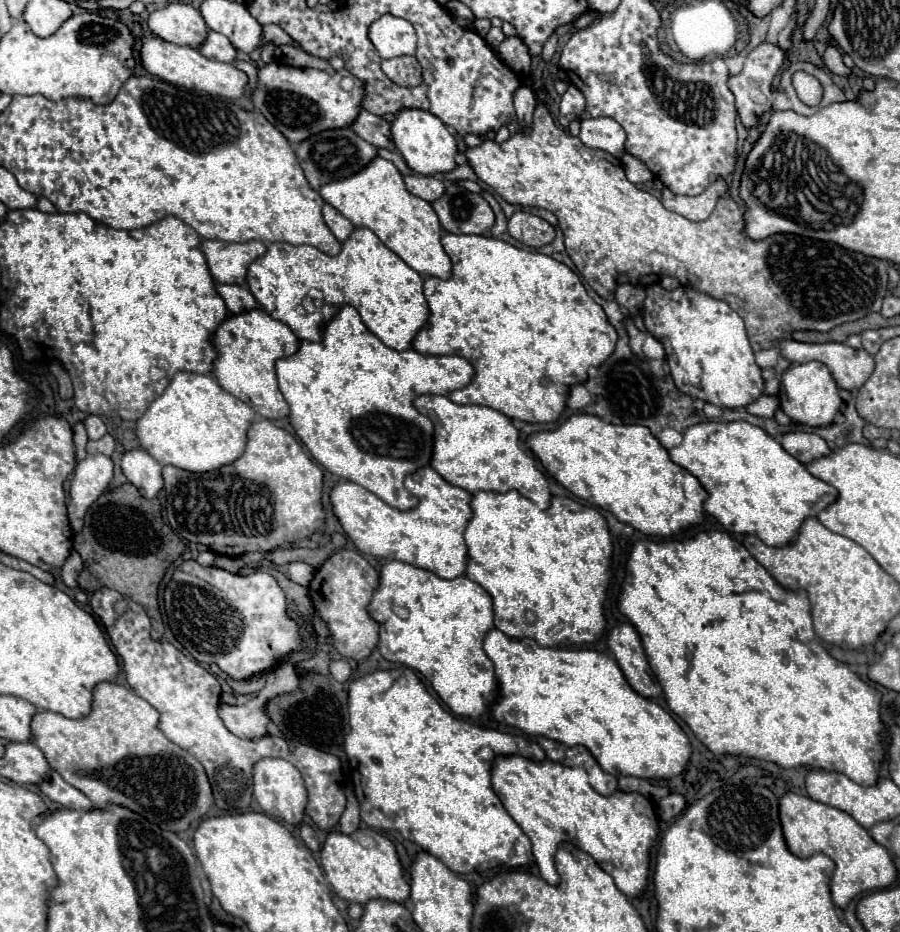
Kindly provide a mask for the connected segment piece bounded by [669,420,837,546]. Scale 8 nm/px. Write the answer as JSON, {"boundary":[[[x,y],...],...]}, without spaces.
{"boundary":[[[705,420],[683,432],[683,442],[669,450],[675,464],[691,472],[707,490],[705,512],[715,516],[727,532],[755,534],[767,546],[795,540],[801,522],[817,516],[837,498],[837,490],[811,476],[801,462],[783,450],[765,430],[749,422]]]}

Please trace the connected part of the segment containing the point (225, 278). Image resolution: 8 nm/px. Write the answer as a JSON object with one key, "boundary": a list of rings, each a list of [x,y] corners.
{"boundary":[[[203,240],[201,248],[207,258],[209,272],[219,284],[245,284],[249,264],[267,252],[265,244],[259,240],[249,240],[241,244]]]}

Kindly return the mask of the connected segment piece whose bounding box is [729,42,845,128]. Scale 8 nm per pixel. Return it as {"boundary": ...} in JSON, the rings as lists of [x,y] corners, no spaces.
{"boundary":[[[763,42],[763,44],[759,44],[757,48],[753,48],[753,50],[747,54],[743,70],[741,70],[737,76],[731,76],[731,78],[729,78],[729,88],[731,88],[731,92],[735,94],[737,112],[739,112],[741,124],[743,124],[745,128],[757,126],[759,116],[763,116],[763,112],[765,112],[765,110],[771,110],[771,108],[773,108],[773,110],[795,110],[797,114],[803,114],[803,116],[811,116],[811,114],[817,112],[817,106],[815,106],[815,108],[805,106],[805,104],[797,98],[797,94],[795,94],[795,90],[793,90],[793,86],[791,86],[791,74],[793,74],[795,70],[805,70],[807,74],[813,74],[815,78],[819,78],[819,82],[823,82],[823,90],[825,90],[825,92],[823,92],[823,102],[819,104],[819,108],[829,106],[829,104],[833,104],[833,102],[845,102],[843,90],[833,84],[833,80],[829,78],[829,74],[825,74],[823,68],[817,68],[817,66],[805,64],[805,62],[795,62],[795,64],[791,64],[791,66],[781,74],[781,84],[779,84],[779,88],[773,90],[773,88],[771,88],[771,80],[773,80],[773,76],[779,72],[779,66],[783,66],[783,60],[785,60],[785,52],[783,52],[781,48],[777,48],[775,44]]]}

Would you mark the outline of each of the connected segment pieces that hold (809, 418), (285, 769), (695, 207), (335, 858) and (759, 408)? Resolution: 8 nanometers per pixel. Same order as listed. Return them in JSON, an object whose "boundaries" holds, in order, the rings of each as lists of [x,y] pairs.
{"boundaries":[[[[805,362],[805,364],[791,364],[781,374],[781,386],[787,398],[781,400],[781,410],[793,418],[795,422],[807,424],[807,426],[825,426],[831,424],[835,414],[841,408],[839,390],[835,386],[835,380],[829,372],[829,368],[821,362]]],[[[263,758],[253,766],[253,796],[265,814],[281,818],[289,824],[301,824],[307,804],[307,790],[299,770],[283,758]]],[[[717,178],[703,194],[699,196],[675,196],[669,188],[663,188],[661,202],[667,210],[681,214],[687,220],[701,222],[707,220],[717,204],[717,200],[727,192],[727,184],[723,178]]],[[[359,828],[353,834],[331,830],[320,850],[320,866],[331,890],[341,900],[365,904],[371,898],[385,898],[391,902],[405,902],[409,886],[391,840],[373,828]]],[[[759,396],[755,402],[751,402],[751,404],[747,406],[747,412],[749,412],[749,414],[755,414],[755,416],[771,418],[777,408],[779,408],[777,398],[773,398],[773,396]]]]}

